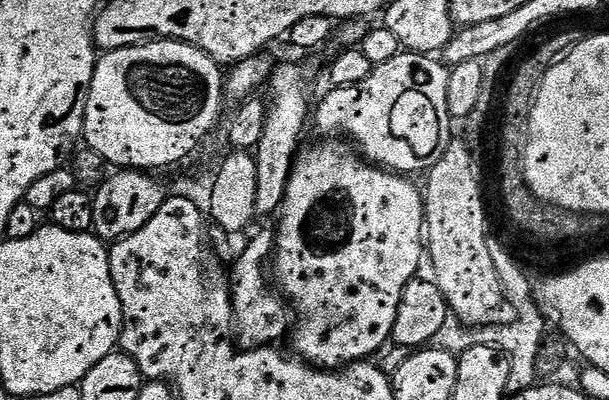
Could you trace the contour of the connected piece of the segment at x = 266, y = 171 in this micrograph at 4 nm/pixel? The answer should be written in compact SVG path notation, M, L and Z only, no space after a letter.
M280 62L271 74L269 90L273 101L268 104L265 129L255 150L257 163L257 207L260 216L276 214L283 204L284 191L287 190L288 177L291 174L294 160L301 147L301 135L305 121L309 119L309 87L304 71L293 63Z

